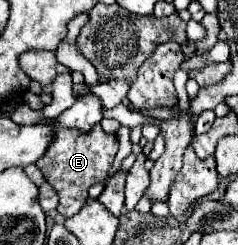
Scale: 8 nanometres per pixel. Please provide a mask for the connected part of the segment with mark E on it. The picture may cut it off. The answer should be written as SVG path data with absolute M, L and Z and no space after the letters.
M95 125L91 131L79 133L79 135L75 135L75 131L65 129L65 127L57 129L55 141L35 165L43 171L47 183L53 185L53 189L59 195L59 205L57 205L59 215L73 217L75 213L79 213L79 209L89 199L87 189L95 183L101 183L107 177L113 165L113 159L117 155L117 149L119 149L117 137L111 133L105 133L101 125Z

